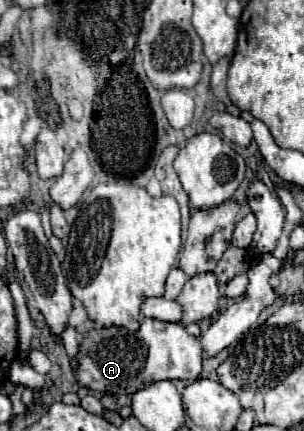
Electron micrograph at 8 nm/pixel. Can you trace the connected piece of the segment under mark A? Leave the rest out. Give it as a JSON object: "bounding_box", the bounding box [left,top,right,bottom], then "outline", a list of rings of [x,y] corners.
{"bounding_box":[77,319,201,395],"outline":[[[143,319],[141,327],[133,333],[123,327],[95,327],[91,329],[77,353],[77,381],[81,387],[97,393],[133,395],[135,391],[149,387],[157,381],[187,381],[197,379],[201,373],[201,345],[197,337],[191,337],[179,323],[163,323],[155,319]]]}

